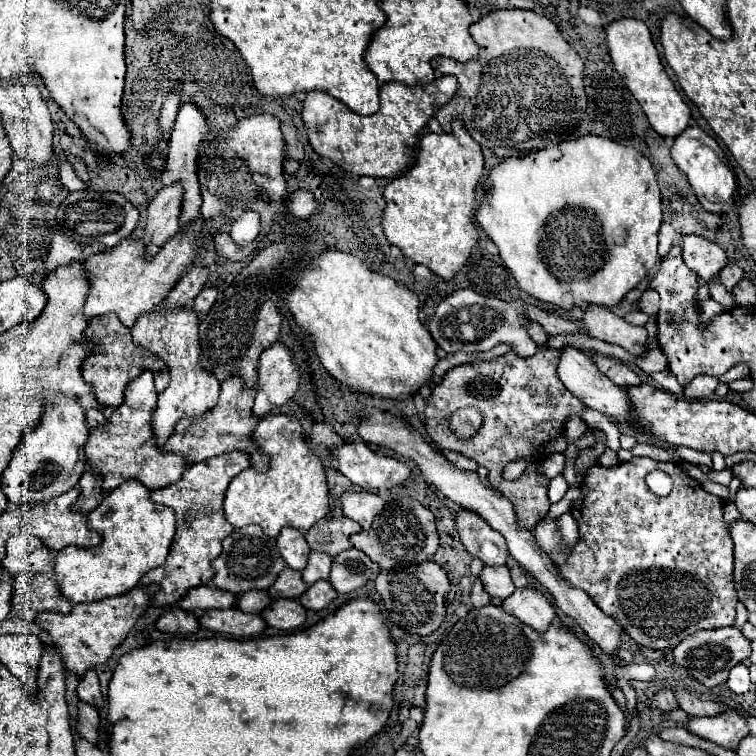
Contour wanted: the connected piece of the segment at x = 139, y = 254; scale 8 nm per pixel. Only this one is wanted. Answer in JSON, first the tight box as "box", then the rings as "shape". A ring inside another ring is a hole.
{"box":[83,216,225,328],"shape":[[[223,216],[213,218],[211,222],[203,222],[203,230],[199,230],[197,222],[193,222],[175,238],[165,242],[159,254],[151,260],[145,258],[145,246],[135,236],[125,238],[111,252],[95,254],[93,258],[87,258],[83,262],[83,270],[87,272],[87,280],[89,280],[89,294],[83,306],[85,316],[93,318],[93,316],[103,316],[107,312],[115,312],[123,322],[123,326],[131,328],[141,314],[153,312],[153,308],[157,308],[163,302],[163,298],[175,286],[179,274],[193,262],[197,254],[197,240],[201,240],[203,234],[211,234],[211,228],[219,228],[223,222],[225,222]]]}

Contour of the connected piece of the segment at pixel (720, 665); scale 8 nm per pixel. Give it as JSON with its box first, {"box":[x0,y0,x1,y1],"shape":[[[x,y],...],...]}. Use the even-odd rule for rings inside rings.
{"box":[673,626,751,688],"shape":[[[737,626],[699,630],[697,634],[685,638],[679,646],[673,648],[675,664],[685,666],[691,672],[691,676],[707,688],[713,688],[713,686],[719,686],[721,682],[725,682],[729,676],[729,670],[735,664],[747,660],[749,656],[751,656],[751,642],[741,634],[741,630]]]}

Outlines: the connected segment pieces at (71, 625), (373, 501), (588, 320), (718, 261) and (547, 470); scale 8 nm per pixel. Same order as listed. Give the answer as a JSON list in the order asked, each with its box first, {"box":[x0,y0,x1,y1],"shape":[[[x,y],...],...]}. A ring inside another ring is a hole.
[{"box":[35,586,149,676],"shape":[[[137,586],[127,594],[105,598],[91,604],[75,604],[69,614],[55,614],[55,612],[41,612],[35,618],[35,624],[49,632],[55,648],[61,654],[65,670],[83,676],[85,670],[95,668],[109,660],[111,652],[125,640],[137,618],[149,606],[147,590]]]},{"box":[339,492,385,530],"shape":[[[345,492],[341,494],[339,502],[343,514],[359,522],[363,530],[369,530],[373,518],[385,508],[385,500],[375,492]]]},{"box":[583,306,647,356],"shape":[[[589,306],[583,314],[583,322],[589,336],[597,340],[617,344],[635,356],[647,352],[647,330],[643,326],[627,324],[623,318],[603,306]]]},{"box":[683,234,727,282],"shape":[[[687,234],[683,236],[683,260],[705,282],[709,282],[727,264],[727,254],[715,242],[695,234]]]},{"box":[541,454,565,478],"shape":[[[551,454],[545,460],[541,460],[541,472],[547,474],[547,478],[555,478],[565,468],[565,456],[563,454]]]}]

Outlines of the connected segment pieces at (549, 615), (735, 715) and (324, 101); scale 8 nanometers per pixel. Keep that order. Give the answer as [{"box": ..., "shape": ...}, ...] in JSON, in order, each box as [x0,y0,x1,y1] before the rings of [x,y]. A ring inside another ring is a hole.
[{"box":[503,588,555,632],"shape":[[[533,588],[515,590],[509,598],[503,600],[503,610],[537,632],[545,632],[555,618],[555,610],[549,600]]]},{"box":[683,710,749,752],"shape":[[[727,710],[723,714],[705,716],[705,718],[689,714],[683,728],[689,730],[691,734],[697,734],[699,738],[715,742],[717,746],[733,752],[737,750],[739,742],[749,734],[745,718],[735,710]]]},{"box":[301,76,457,178],"shape":[[[441,76],[431,84],[407,86],[399,82],[381,84],[379,98],[381,108],[371,116],[359,116],[345,108],[337,98],[325,92],[307,92],[303,102],[301,118],[307,128],[307,138],[311,148],[339,164],[343,170],[373,176],[373,178],[393,178],[401,174],[413,160],[411,148],[419,142],[419,134],[431,120],[435,110],[447,104],[457,90],[457,80],[453,76]]]}]

